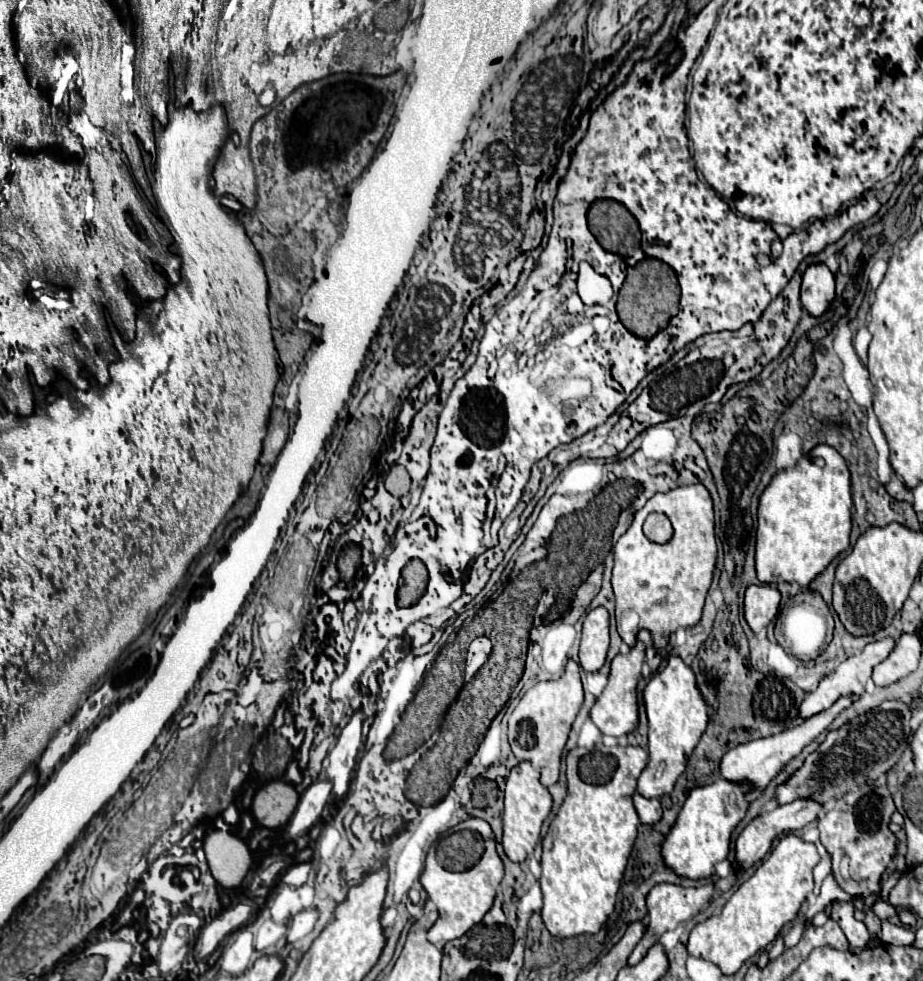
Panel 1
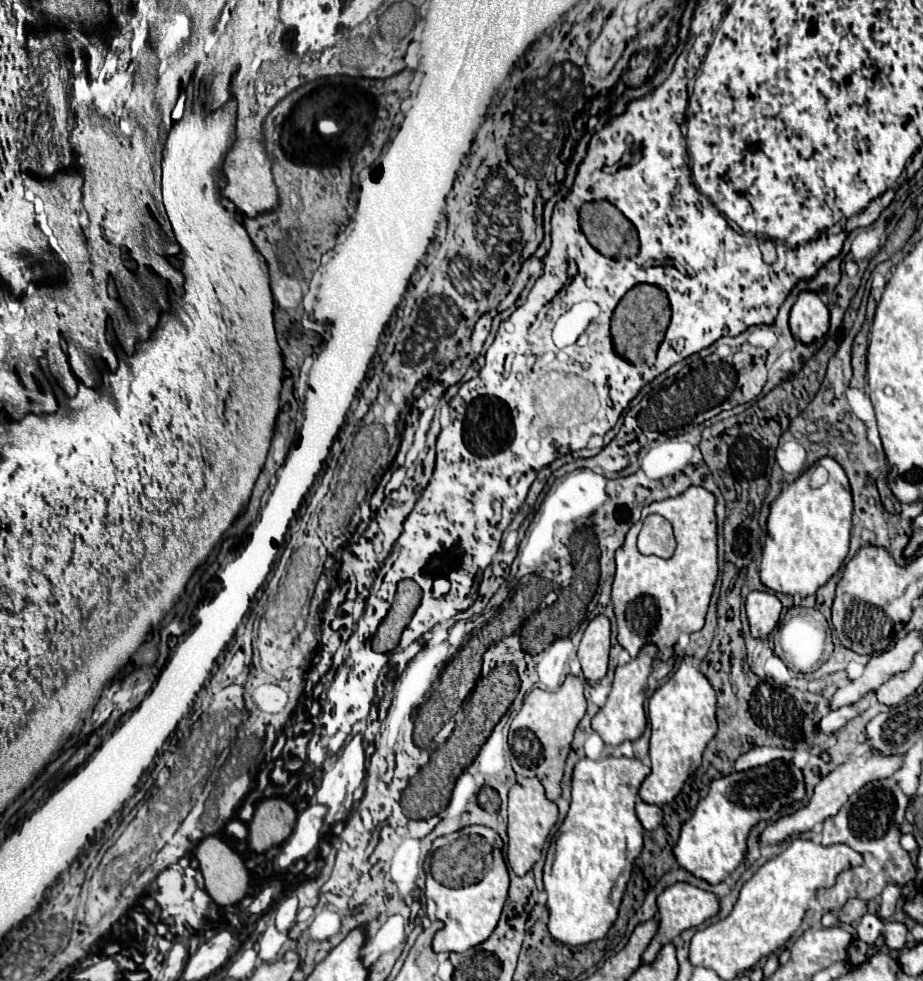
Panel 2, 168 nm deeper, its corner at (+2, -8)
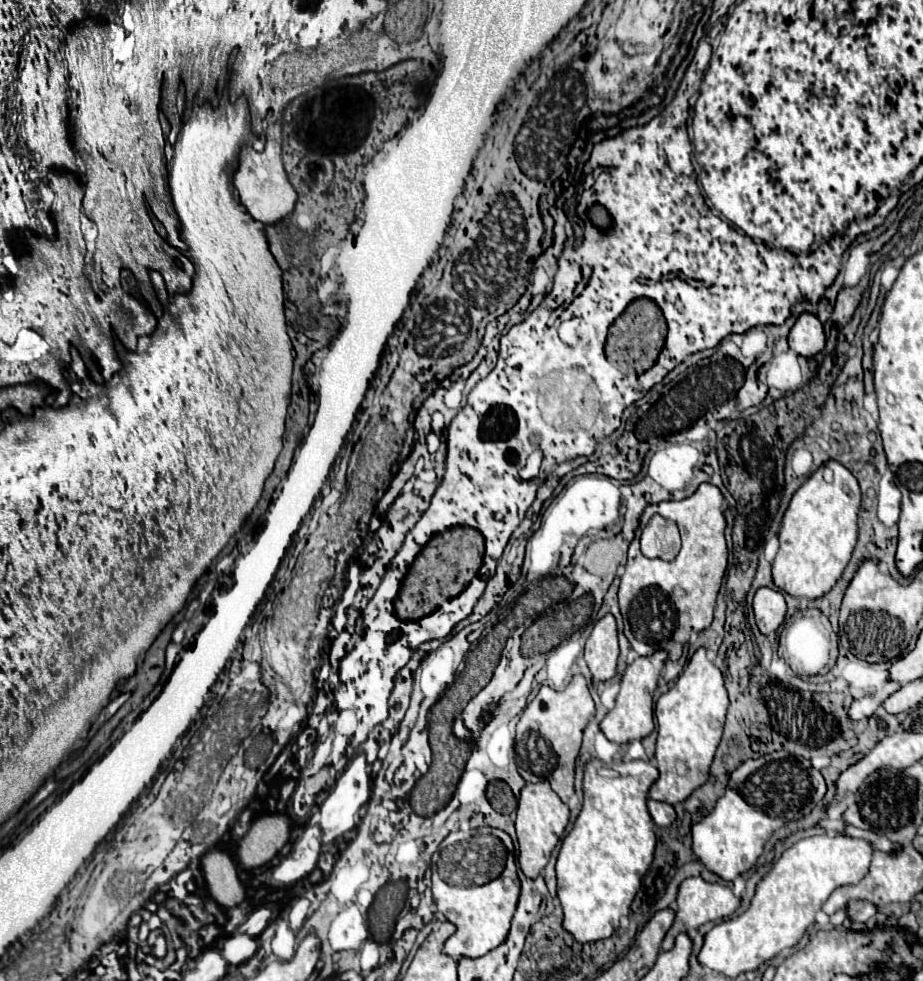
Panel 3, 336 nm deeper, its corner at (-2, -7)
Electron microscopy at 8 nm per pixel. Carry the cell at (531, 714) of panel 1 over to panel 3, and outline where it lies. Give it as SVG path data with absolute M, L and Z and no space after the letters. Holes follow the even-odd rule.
M573 675L571 683L563 691L553 691L551 687L541 687L535 699L525 707L517 721L515 751L523 769L529 769L537 777L549 781L553 791L563 803L573 795L575 759L581 747L581 735L585 725L595 713L593 699L589 695L583 675Z

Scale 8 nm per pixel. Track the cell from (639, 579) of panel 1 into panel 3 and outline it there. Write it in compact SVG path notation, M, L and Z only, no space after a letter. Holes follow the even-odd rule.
M701 483L699 489L681 501L663 501L663 503L655 503L655 505L647 505L641 521L645 521L645 517L651 517L653 513L665 515L665 517L673 517L673 521L679 521L679 531L681 531L681 553L671 561L661 561L661 559L647 559L643 557L643 553L639 551L639 539L635 537L635 541L629 545L629 557L627 557L627 565L625 565L625 575L621 577L621 585L619 585L619 607L621 607L621 615L623 615L623 623L625 623L625 637L629 639L631 647L639 653L639 655L651 655L657 649L665 649L671 657L671 661L677 661L681 657L681 649L687 643L691 629L693 631L703 631L711 625L713 621L713 609L715 609L715 599L727 569L727 545L725 545L725 517L721 511L723 505L723 495L721 491L711 485L711 483Z

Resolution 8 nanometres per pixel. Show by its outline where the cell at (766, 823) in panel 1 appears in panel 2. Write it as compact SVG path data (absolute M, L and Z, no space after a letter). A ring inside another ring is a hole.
M868 747L858 753L855 751L849 755L846 762L836 766L827 776L823 776L820 782L815 786L813 792L813 798L807 806L799 808L797 812L793 814L785 814L781 816L775 824L769 824L763 834L761 834L761 844L769 844L769 842L783 842L785 838L789 836L797 836L797 834L803 834L803 832L809 832L813 830L813 826L817 826L819 822L823 822L825 818L829 816L835 816L839 812L839 808L847 802L847 798L851 794L855 794L859 788L863 788L867 782L873 782L873 780L883 780L883 778L889 778L893 776L903 764L903 756L887 756L887 754L881 754L881 752L875 752Z

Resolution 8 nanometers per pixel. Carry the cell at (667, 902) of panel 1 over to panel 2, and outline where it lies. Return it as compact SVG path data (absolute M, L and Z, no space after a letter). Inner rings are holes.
M677 882L669 888L665 888L661 892L661 896L657 898L657 906L659 906L659 912L657 912L657 918L659 918L659 930L655 934L655 938L651 940L649 948L645 950L643 954L643 962L653 962L655 956L659 954L659 950L671 942L673 938L677 938L683 930L687 928L693 928L693 926L699 926L703 924L705 920L709 920L711 916L719 914L719 898L713 894L713 892L707 892L707 890L701 890L697 886L691 886L687 882Z

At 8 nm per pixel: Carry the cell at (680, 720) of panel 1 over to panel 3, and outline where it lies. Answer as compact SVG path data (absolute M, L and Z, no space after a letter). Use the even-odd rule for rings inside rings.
M697 649L675 685L663 693L655 705L655 717L659 725L655 749L659 779L649 789L651 799L669 805L681 803L709 779L709 767L723 735L727 707L729 699L721 671L707 659L705 649ZM679 763L685 765L685 773L677 771Z

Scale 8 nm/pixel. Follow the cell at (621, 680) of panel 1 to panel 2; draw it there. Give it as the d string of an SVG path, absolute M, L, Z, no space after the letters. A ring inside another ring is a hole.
M643 650L639 652L639 656L635 660L631 660L629 664L617 666L615 670L615 680L613 680L613 688L611 694L605 702L605 706L595 714L595 718L591 720L593 730L603 738L605 744L609 746L619 746L625 740L637 740L645 726L647 726L647 718L645 718L645 710L643 710L643 702L645 702L645 690L647 690L647 676L651 672L653 658L649 654L645 654Z

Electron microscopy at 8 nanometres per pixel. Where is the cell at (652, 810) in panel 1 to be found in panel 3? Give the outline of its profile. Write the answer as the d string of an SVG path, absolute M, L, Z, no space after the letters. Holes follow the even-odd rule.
M649 799L647 801L647 807L649 807L649 815L651 815L651 819L655 821L655 825L659 825L659 827L667 827L667 825L671 825L673 821L675 821L675 809L669 805L669 803L661 803L661 801L653 801L653 799Z

